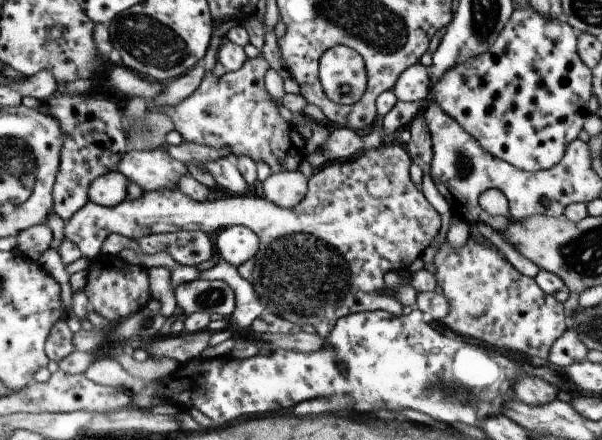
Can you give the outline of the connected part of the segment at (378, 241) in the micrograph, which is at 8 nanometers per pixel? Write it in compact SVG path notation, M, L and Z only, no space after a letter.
M394 141L365 150L352 160L330 162L316 169L315 174L308 178L306 197L292 209L283 209L259 196L229 196L197 202L179 190L143 191L137 200L127 198L112 207L90 200L65 222L64 238L75 242L82 256L90 260L100 254L103 241L109 234L139 238L185 230L201 231L215 237L231 226L246 226L257 234L260 242L252 259L255 266L250 283L266 311L290 320L299 328L311 325L321 338L327 338L337 320L353 313L381 309L393 316L403 315L402 304L397 302L397 298L385 294L383 278L391 271L408 272L411 263L423 256L425 248L430 246L441 228L441 216L411 180L411 163L406 148Z

